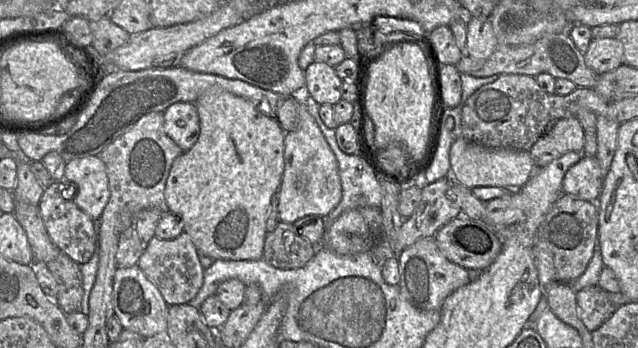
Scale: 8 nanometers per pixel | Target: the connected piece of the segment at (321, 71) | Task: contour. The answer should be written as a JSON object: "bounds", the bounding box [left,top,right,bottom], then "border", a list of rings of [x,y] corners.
{"bounds":[304,61,342,104],"border":[[[319,61],[312,62],[304,71],[305,91],[318,104],[337,104],[342,97],[342,80],[335,68]]]}

